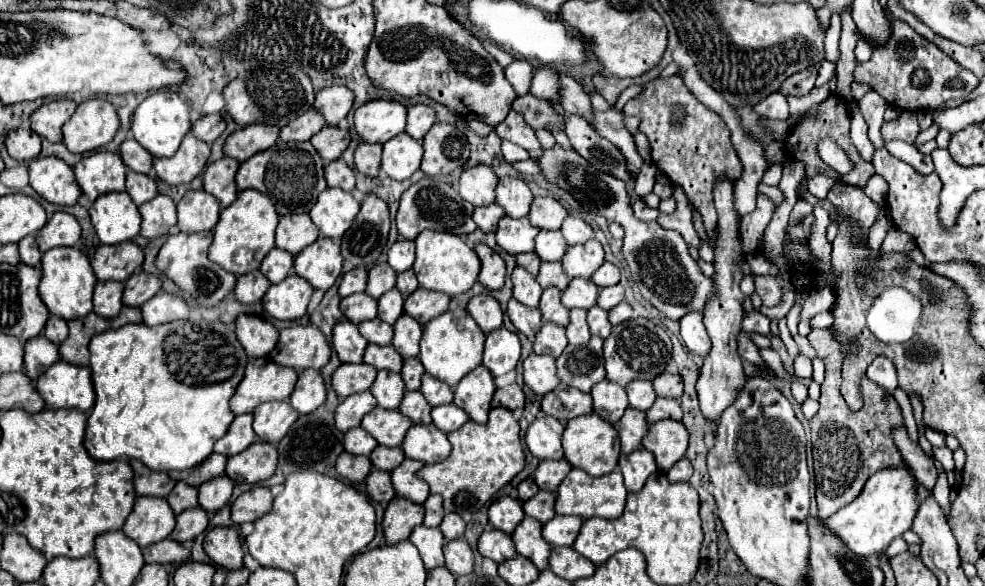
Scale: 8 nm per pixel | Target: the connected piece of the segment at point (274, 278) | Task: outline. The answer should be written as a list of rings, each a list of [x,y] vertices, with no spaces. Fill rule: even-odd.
[[[273,248],[273,252],[269,252],[269,256],[265,256],[259,270],[271,280],[271,284],[277,284],[285,276],[289,276],[291,268],[293,268],[293,256],[281,248]]]

